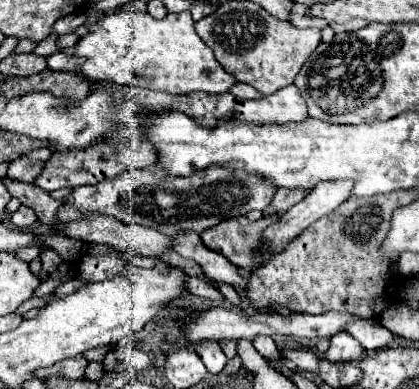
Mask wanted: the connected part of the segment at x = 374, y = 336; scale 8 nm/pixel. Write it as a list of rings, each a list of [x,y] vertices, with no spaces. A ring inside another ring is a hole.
[[[361,320],[357,322],[351,322],[347,326],[347,332],[353,334],[367,350],[379,350],[379,348],[385,348],[393,342],[393,334],[387,330],[387,328],[375,328],[375,326],[369,326]]]

